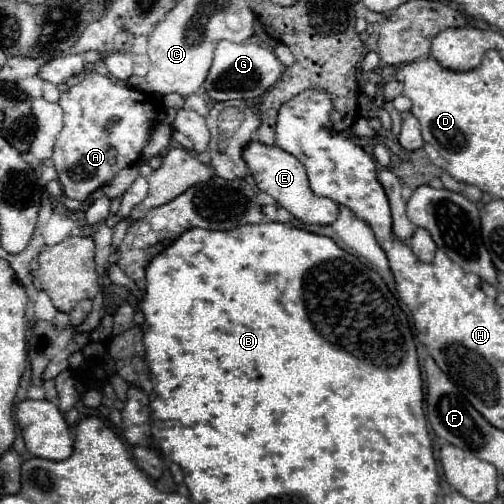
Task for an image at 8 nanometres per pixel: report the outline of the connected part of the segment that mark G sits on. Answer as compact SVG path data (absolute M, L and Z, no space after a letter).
M220 40L216 44L214 62L206 78L206 94L214 102L260 98L280 78L282 70L284 70L282 62L276 58L276 54L270 48L262 48L254 42L234 44L228 40Z

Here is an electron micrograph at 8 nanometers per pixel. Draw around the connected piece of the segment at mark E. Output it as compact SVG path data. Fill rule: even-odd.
M252 140L244 148L244 162L248 162L248 168L252 170L252 176L258 188L270 194L278 202L278 206L286 208L294 218L306 224L332 224L336 220L338 204L332 202L330 198L320 198L320 196L316 198L316 194L310 190L304 164L292 154L284 152L278 146L266 146L262 142Z

